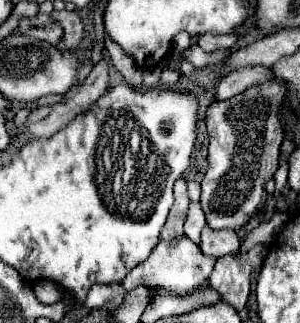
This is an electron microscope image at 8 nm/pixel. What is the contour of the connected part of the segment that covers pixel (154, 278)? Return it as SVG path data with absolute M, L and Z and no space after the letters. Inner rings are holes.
M182 235L182 237L174 239L174 243L162 241L144 263L136 265L126 275L122 287L126 291L132 291L140 285L146 285L146 287L160 287L160 289L170 291L174 295L190 295L196 289L202 289L206 285L206 281L214 269L214 263L216 263L216 259L202 255L200 247L196 243L192 243L190 239L186 239L186 235Z

